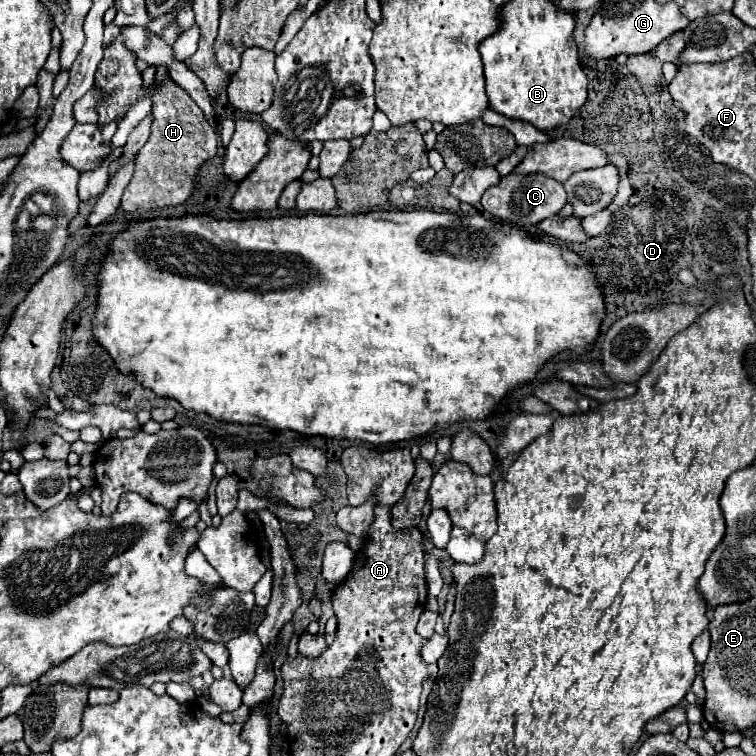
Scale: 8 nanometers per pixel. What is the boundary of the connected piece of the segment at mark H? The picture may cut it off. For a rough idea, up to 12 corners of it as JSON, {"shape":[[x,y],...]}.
{"shape":[[170,78],[120,210],[180,206],[216,130]]}

